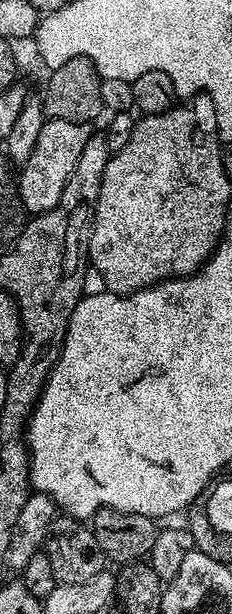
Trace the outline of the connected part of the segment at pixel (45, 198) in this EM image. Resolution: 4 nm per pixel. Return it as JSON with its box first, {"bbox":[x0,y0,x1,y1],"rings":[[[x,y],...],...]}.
{"bbox":[18,119,93,215],"rings":[[[56,119],[45,122],[42,133],[38,133],[34,153],[30,153],[30,157],[18,171],[20,200],[25,212],[40,215],[58,205],[58,197],[62,197],[62,189],[66,189],[66,181],[70,181],[70,173],[74,173],[74,165],[78,165],[78,157],[82,149],[86,149],[86,141],[90,141],[93,133],[92,123]]]}

